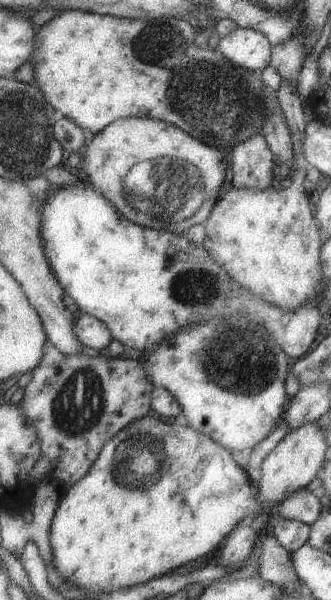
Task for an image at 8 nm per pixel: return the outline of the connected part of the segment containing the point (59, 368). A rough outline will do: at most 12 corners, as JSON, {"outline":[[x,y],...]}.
{"outline":[[47,340],[19,404],[63,491],[153,414],[138,360]]}

